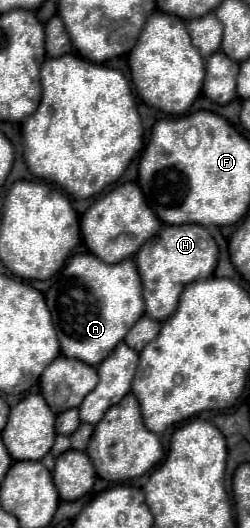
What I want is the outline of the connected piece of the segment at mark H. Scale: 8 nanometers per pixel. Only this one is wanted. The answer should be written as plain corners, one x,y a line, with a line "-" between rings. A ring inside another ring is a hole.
163,225
135,255
135,263
143,281
145,313
155,321
165,321
177,309
177,301
187,283
207,279
217,267
219,247
211,233
201,225

